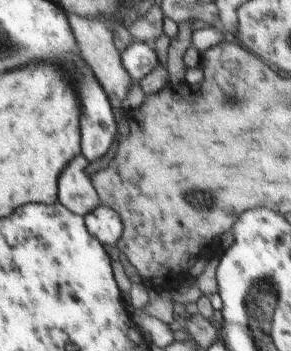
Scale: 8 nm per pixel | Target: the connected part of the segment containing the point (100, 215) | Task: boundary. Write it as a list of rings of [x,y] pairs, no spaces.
[[[102,204],[98,209],[86,215],[86,219],[90,231],[98,236],[103,244],[118,246],[122,241],[125,226],[119,212],[115,212],[111,206]]]

